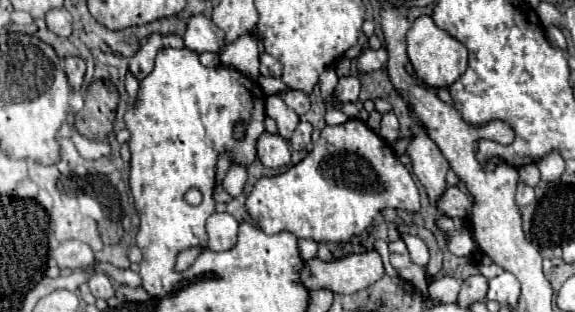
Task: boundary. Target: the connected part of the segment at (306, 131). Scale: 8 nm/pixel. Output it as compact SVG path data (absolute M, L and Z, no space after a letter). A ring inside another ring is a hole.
M299 122L299 126L295 128L289 144L293 150L305 150L311 144L311 124L309 122Z

